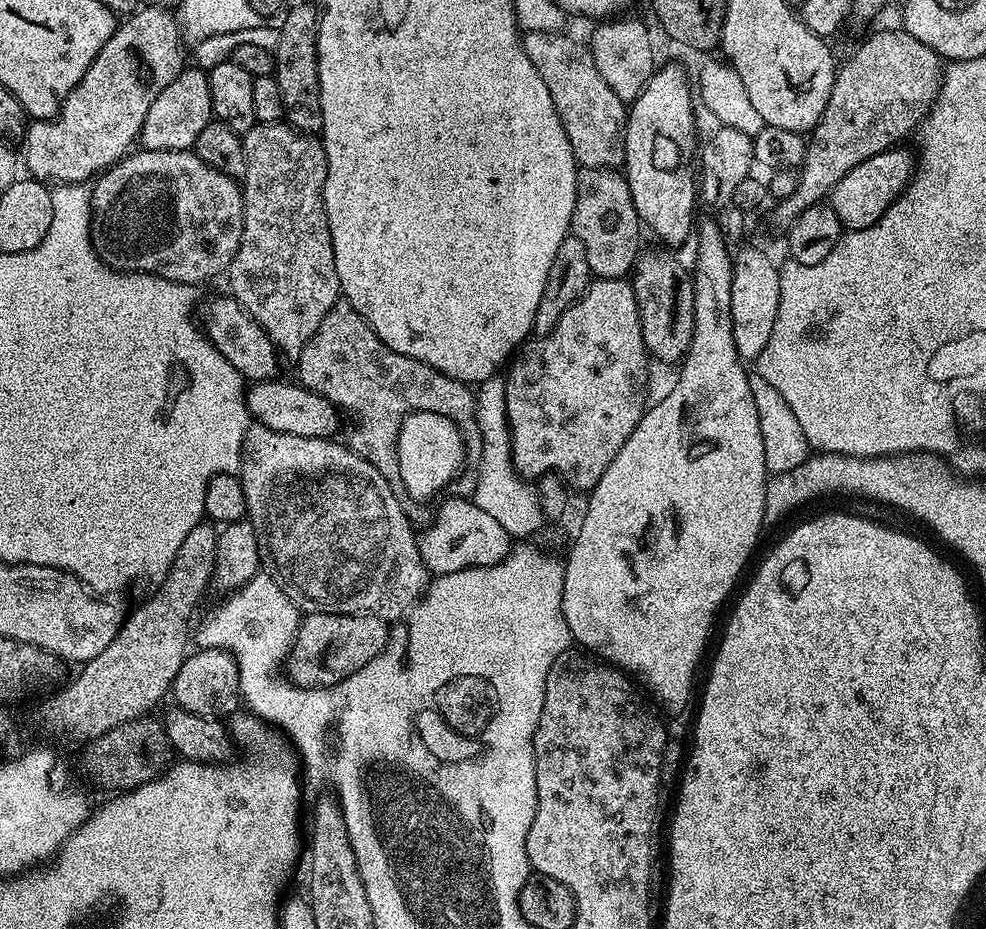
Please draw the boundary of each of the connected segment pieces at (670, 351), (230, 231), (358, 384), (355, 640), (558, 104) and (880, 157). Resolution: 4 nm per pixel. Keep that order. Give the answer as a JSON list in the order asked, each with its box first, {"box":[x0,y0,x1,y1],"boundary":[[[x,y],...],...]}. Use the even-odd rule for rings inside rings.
[{"box":[632,252,695,364],"boundary":[[[658,252],[650,254],[643,253],[636,261],[632,274],[632,285],[635,290],[635,298],[639,304],[639,318],[642,326],[642,336],[645,349],[656,359],[656,357],[668,364],[679,363],[685,353],[688,352],[689,344],[693,338],[693,298],[695,296],[695,285],[691,275],[674,258],[664,256]]]},{"box":[90,150,244,286],"boundary":[[[139,150],[125,155],[123,159],[112,165],[91,185],[90,199],[92,212],[90,215],[90,231],[92,234],[92,248],[96,251],[103,264],[116,269],[117,272],[149,272],[152,276],[161,276],[179,284],[200,286],[203,280],[211,276],[227,273],[232,265],[234,254],[238,254],[238,246],[242,242],[244,229],[244,193],[241,185],[233,177],[227,176],[216,168],[211,168],[202,158],[192,150]]]},{"box":[298,302,478,456],"boundary":[[[337,302],[326,318],[322,318],[318,330],[300,351],[298,363],[299,383],[326,398],[341,413],[349,412],[356,419],[346,443],[360,456],[372,456],[372,448],[384,452],[384,440],[372,436],[372,432],[400,428],[407,415],[404,408],[411,412],[428,411],[432,400],[452,400],[452,416],[456,416],[459,428],[478,428],[476,393],[469,385],[442,374],[426,362],[390,350],[346,302]]]},{"box":[286,612,390,688],"boundary":[[[309,612],[301,619],[300,629],[292,643],[286,661],[286,675],[293,684],[303,688],[331,688],[347,676],[353,676],[370,658],[378,658],[381,650],[388,647],[390,628],[379,616],[367,614],[342,614],[341,612]]]},{"box":[523,31,628,169],"boundary":[[[563,31],[559,32],[530,32],[523,37],[524,49],[530,58],[530,62],[534,62],[534,70],[538,70],[538,74],[542,74],[542,82],[546,82],[546,90],[550,90],[550,98],[554,98],[554,106],[560,115],[560,121],[564,123],[566,130],[566,138],[570,138],[571,152],[574,154],[577,165],[580,168],[614,168],[619,169],[624,163],[624,147],[626,146],[626,122],[628,121],[628,108],[625,101],[618,98],[618,94],[614,94],[614,90],[610,90],[610,86],[606,86],[602,74],[598,74],[598,66],[594,66],[594,58],[592,57],[592,49],[587,43],[579,44],[572,36],[564,36]]]},{"box":[830,146,914,232],"boundary":[[[904,146],[887,148],[882,154],[874,154],[874,158],[866,158],[866,162],[858,162],[838,186],[830,194],[830,203],[834,214],[838,214],[841,225],[847,231],[857,232],[863,228],[874,226],[890,205],[904,193],[909,180],[914,175],[914,156]]]}]

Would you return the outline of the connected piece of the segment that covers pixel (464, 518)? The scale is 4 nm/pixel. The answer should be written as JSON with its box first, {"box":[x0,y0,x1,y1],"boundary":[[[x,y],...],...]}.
{"box":[418,498,514,577],"boundary":[[[468,498],[446,501],[437,510],[432,525],[425,532],[421,531],[418,539],[424,565],[433,577],[497,564],[499,560],[505,560],[514,548],[513,537],[498,524],[497,519],[490,517]]]}

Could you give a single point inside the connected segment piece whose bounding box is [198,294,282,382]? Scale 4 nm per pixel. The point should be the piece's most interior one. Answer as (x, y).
(244, 343)

